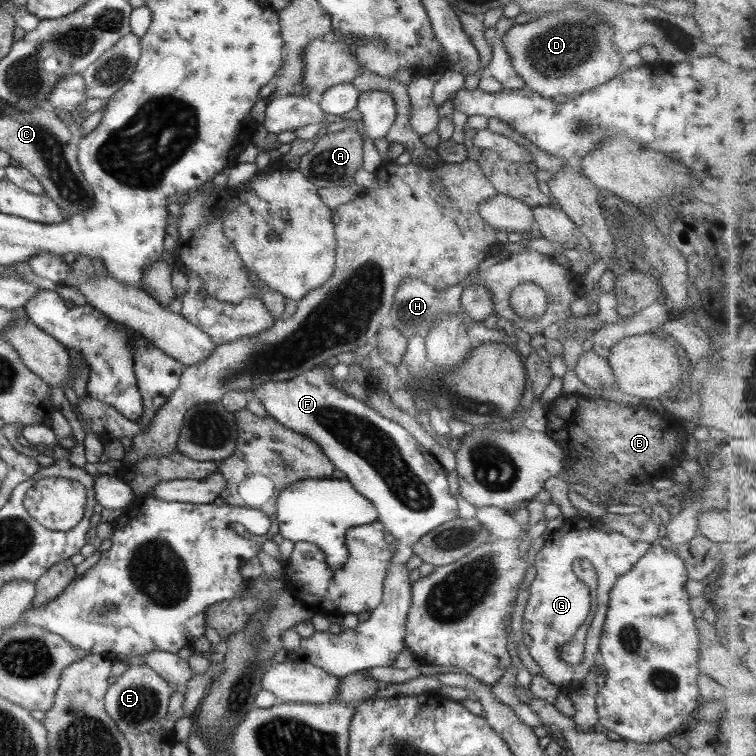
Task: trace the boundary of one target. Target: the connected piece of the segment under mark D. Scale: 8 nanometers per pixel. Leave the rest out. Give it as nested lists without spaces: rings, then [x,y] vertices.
[[[577,3],[565,5],[560,9],[553,14],[539,16],[537,20],[514,24],[500,38],[511,66],[524,86],[548,99],[555,96],[573,96],[574,92],[581,94],[586,89],[597,88],[597,85],[615,77],[622,63],[622,55],[618,53],[612,41],[613,30],[607,24],[603,24],[595,14],[591,14]]]

